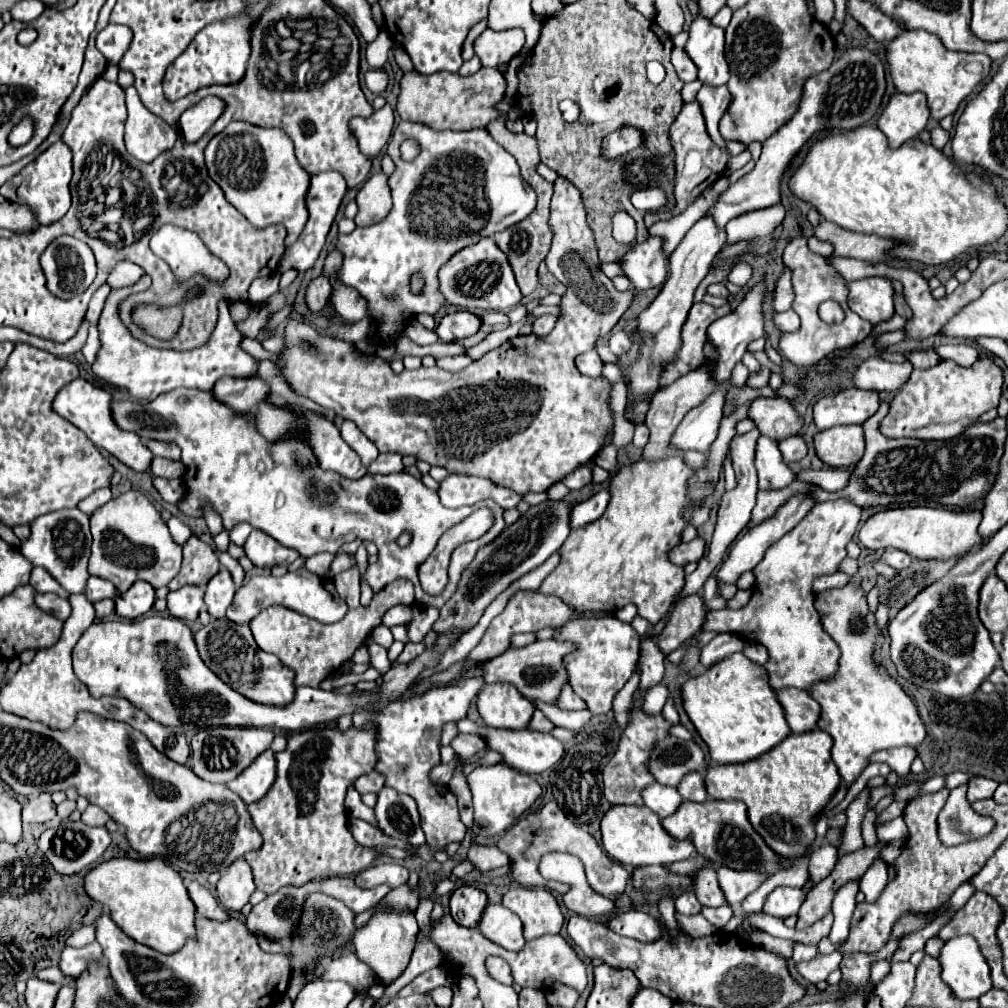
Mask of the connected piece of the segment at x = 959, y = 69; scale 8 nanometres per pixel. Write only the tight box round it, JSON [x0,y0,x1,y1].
[888,31,992,119]

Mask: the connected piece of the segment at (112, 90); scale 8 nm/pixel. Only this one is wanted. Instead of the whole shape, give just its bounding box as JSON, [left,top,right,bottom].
[62,81,129,195]

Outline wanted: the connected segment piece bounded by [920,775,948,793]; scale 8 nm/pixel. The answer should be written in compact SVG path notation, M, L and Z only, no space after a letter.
M934 775L934 777L930 777L930 779L924 783L924 787L922 787L922 791L920 791L920 793L944 789L944 781L946 781L946 777L948 777L948 775Z

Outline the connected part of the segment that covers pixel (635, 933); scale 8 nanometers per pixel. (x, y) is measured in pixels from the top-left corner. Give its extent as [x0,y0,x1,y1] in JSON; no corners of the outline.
[606,909,662,941]

